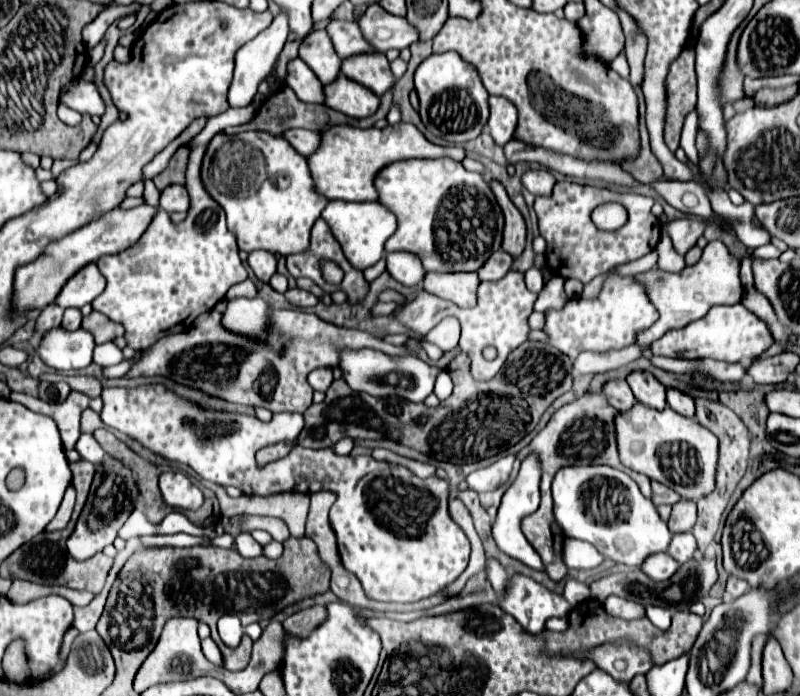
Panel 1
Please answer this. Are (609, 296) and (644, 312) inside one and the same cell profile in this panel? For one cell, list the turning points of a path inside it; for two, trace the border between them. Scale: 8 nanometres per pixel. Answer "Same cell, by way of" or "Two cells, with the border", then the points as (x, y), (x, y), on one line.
Same cell, by way of (629, 301)

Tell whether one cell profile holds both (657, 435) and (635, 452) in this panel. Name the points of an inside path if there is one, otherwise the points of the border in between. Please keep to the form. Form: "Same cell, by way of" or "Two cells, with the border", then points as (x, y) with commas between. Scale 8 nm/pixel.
Same cell, by way of (639, 444)

